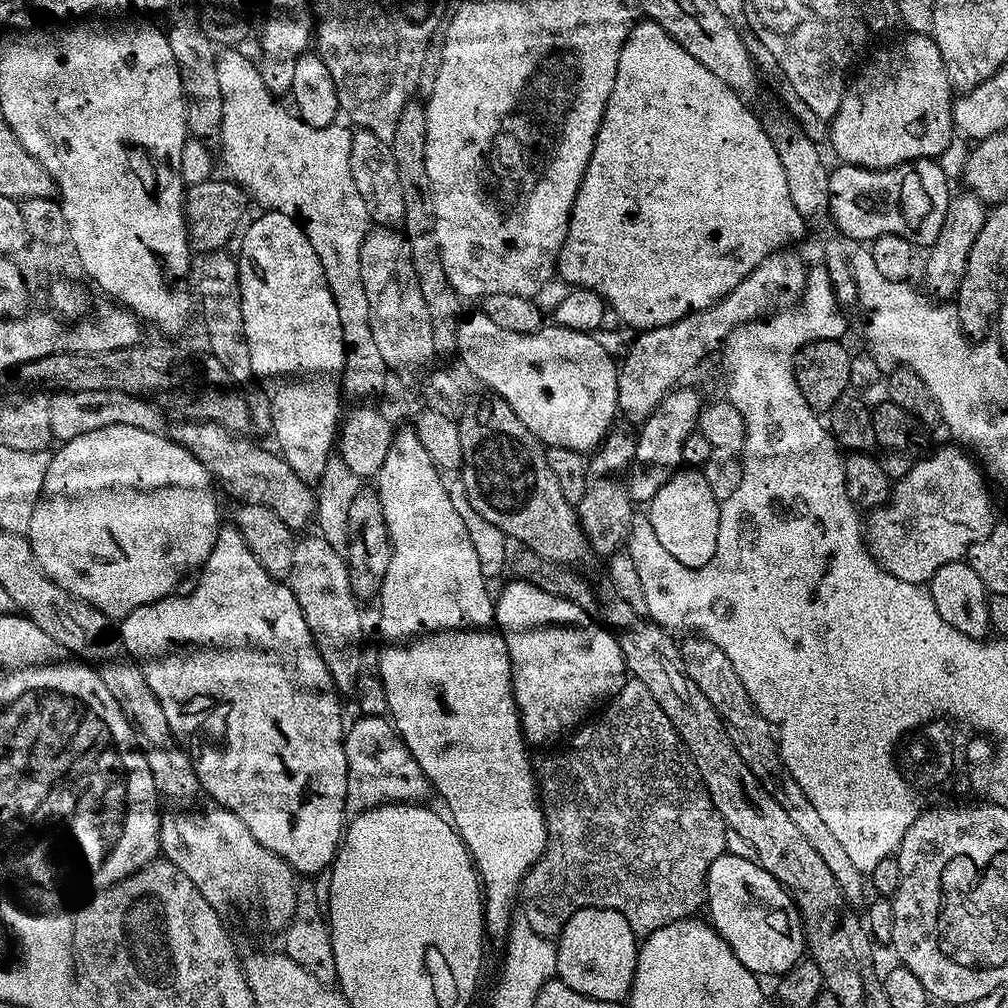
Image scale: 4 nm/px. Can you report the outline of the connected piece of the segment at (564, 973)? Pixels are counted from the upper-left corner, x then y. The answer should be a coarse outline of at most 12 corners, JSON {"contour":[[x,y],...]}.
{"contour":[[609,908],[560,929],[556,970],[595,1000],[632,990],[638,937]]}

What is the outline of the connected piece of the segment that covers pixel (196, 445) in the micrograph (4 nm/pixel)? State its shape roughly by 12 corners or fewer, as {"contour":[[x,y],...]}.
{"contour":[[209,420],[176,422],[181,444],[241,505],[290,529],[316,493],[271,447]]}

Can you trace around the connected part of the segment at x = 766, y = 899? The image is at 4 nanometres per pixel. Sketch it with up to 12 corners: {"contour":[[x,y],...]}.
{"contour":[[755,860],[706,877],[716,932],[757,977],[805,959],[791,892]]}

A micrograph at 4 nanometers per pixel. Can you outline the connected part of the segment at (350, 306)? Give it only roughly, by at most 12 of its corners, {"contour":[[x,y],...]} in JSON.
{"contour":[[217,55],[220,156],[300,223],[344,339],[342,392],[385,391],[360,251],[353,129],[280,105],[257,61]]}

